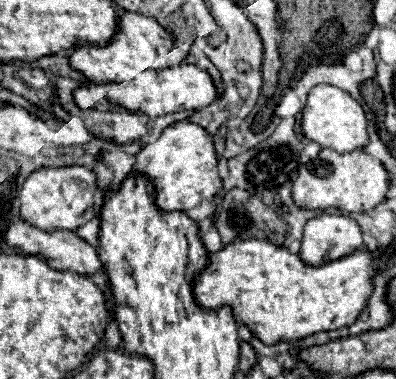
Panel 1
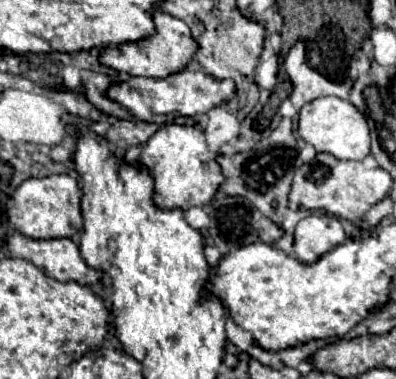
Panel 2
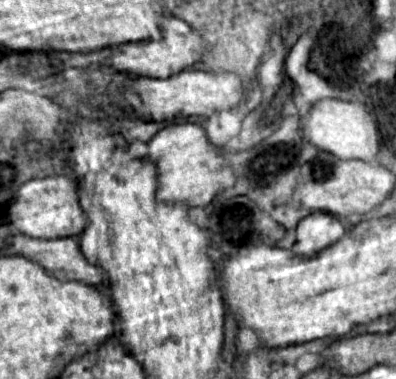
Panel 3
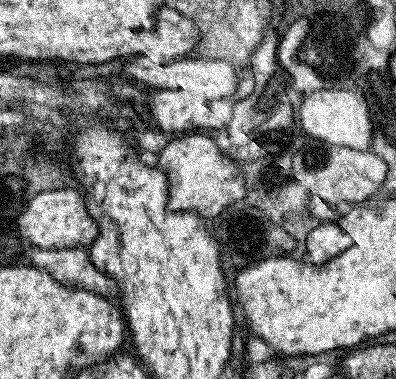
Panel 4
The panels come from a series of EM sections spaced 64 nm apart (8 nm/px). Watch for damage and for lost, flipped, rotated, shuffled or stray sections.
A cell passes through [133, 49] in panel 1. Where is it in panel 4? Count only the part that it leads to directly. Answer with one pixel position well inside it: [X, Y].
[178, 36]

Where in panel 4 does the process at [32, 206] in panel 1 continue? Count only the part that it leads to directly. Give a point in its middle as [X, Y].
[56, 219]

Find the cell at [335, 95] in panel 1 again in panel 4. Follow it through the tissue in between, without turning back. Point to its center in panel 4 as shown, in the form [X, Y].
[343, 118]

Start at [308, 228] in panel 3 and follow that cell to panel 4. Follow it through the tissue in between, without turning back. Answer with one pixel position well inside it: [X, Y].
[324, 241]

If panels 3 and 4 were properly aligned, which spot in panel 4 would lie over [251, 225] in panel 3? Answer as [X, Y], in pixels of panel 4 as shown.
[260, 236]

